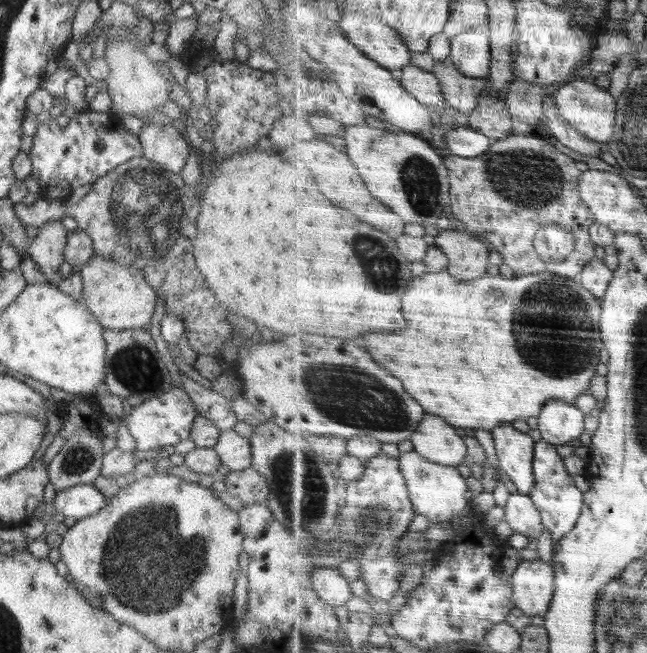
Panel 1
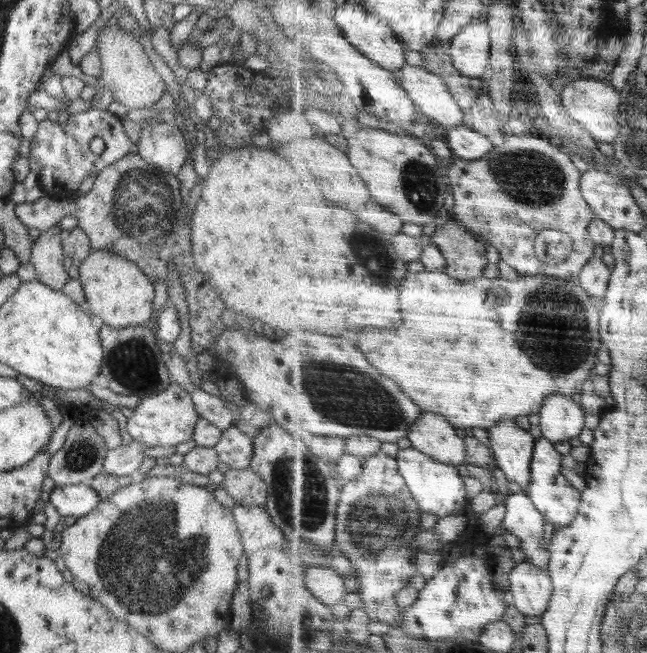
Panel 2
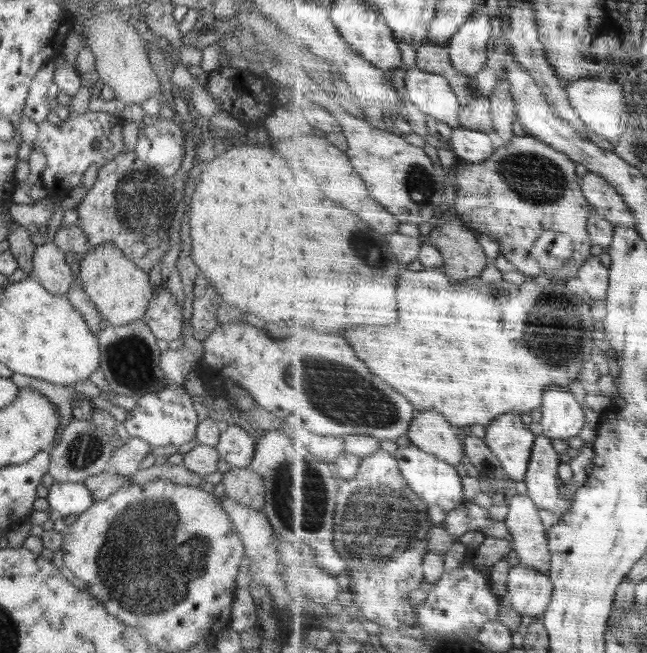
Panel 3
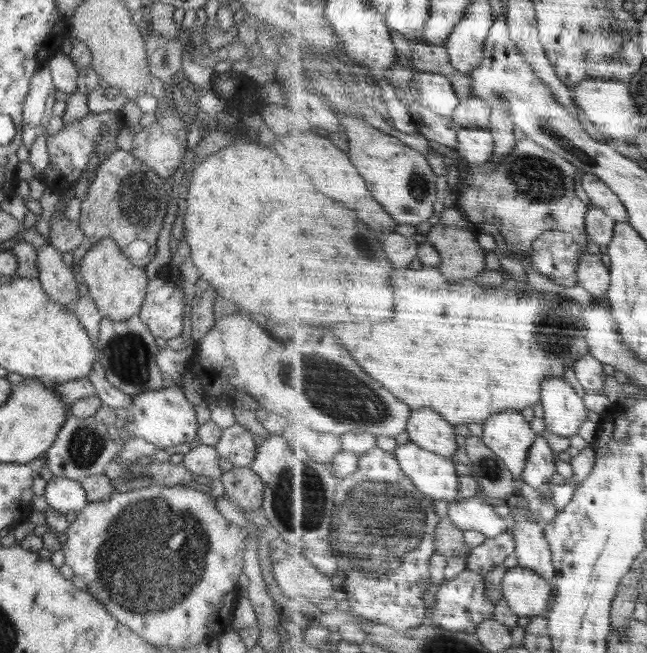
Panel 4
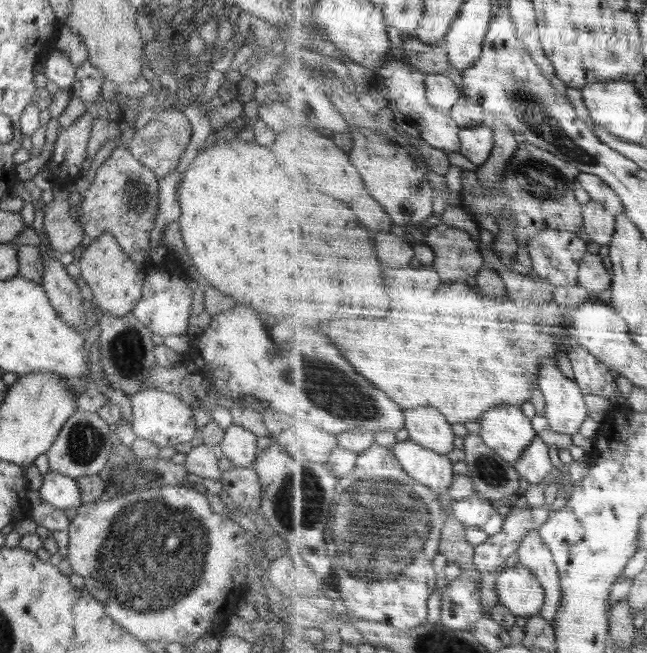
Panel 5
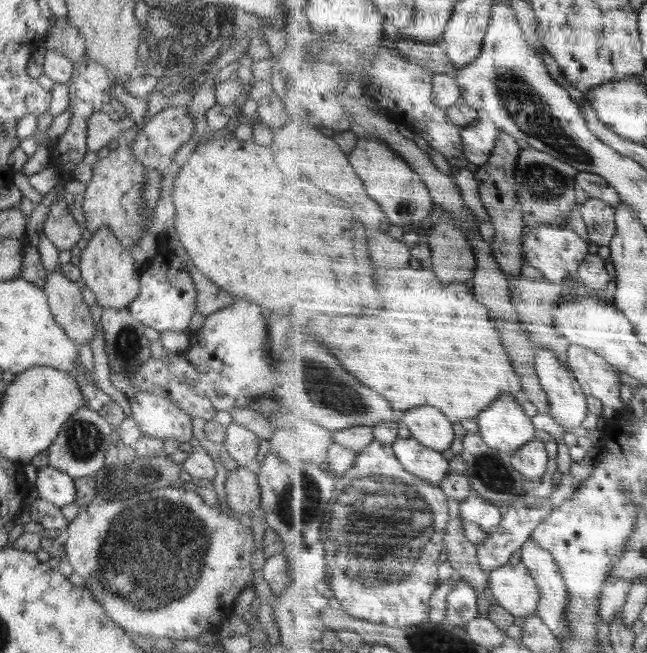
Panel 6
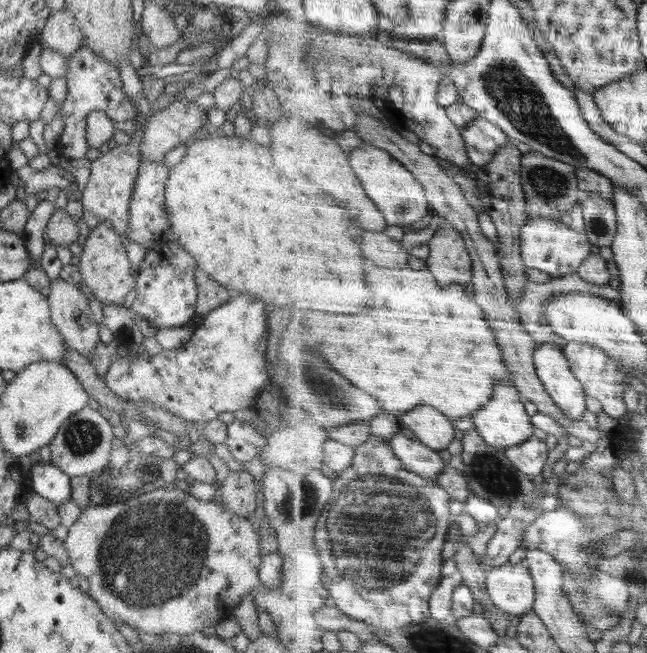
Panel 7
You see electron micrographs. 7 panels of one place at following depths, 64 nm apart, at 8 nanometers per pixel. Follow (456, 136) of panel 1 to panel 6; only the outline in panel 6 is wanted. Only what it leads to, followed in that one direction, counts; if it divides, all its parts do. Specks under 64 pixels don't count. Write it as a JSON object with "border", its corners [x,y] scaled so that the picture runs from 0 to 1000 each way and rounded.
{"border":[[[736,185],[709,199],[709,211],[717,216],[719,242],[736,253],[750,253],[768,230],[776,199],[764,187]]]}

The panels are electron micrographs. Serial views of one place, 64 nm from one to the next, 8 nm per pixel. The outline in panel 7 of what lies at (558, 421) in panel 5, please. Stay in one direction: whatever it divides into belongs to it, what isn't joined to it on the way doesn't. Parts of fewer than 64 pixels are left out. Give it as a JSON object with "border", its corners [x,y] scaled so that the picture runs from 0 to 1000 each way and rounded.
{"border":[[[856,525],[832,527],[827,557],[830,573],[866,628],[881,645],[893,648],[910,628],[903,588],[886,570],[873,533]]]}

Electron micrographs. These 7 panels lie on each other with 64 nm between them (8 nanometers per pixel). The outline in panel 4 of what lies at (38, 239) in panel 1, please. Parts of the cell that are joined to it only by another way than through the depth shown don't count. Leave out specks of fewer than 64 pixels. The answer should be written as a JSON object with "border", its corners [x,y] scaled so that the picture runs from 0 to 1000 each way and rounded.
{"border":[[[68,374],[57,380],[56,407],[59,429],[68,447],[87,464],[114,476],[121,447],[121,426],[108,409],[99,403],[96,387],[83,377]]]}

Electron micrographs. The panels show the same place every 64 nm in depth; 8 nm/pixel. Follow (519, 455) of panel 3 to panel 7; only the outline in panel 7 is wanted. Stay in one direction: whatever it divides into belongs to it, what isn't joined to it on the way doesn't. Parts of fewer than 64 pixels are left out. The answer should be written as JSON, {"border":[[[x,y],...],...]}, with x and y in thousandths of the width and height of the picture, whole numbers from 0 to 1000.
{"border":[[[781,587],[770,593],[757,620],[745,625],[743,629],[733,631],[730,640],[737,648],[737,658],[751,674],[751,678],[767,686],[799,685],[801,680],[810,680],[827,669],[828,654],[824,646],[824,637],[813,631],[811,613],[794,590]]]}

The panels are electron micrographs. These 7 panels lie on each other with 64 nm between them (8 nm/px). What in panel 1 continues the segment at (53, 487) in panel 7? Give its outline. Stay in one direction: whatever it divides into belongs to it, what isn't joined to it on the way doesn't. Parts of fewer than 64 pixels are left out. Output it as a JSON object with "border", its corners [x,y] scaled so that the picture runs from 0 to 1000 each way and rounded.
{"border":[[[122,741],[90,750],[83,776],[99,792],[131,795],[134,790],[150,787],[167,766],[144,741]]]}

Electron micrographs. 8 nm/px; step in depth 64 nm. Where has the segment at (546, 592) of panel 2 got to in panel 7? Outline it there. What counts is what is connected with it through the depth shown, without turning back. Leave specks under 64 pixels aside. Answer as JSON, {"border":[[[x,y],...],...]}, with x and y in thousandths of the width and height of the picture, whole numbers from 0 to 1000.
{"border":[[[811,859],[756,870],[751,896],[764,925],[790,942],[807,943],[825,936],[830,893]]]}

